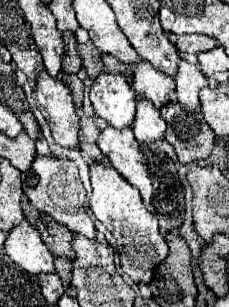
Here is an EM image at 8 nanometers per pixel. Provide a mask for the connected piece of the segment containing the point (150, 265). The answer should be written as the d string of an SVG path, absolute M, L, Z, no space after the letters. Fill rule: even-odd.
M108 160L90 164L90 182L92 182L92 196L88 200L88 208L116 238L116 248L120 254L122 270L134 282L148 284L150 278L154 276L152 272L156 270L158 262L164 262L168 254L168 244L160 236L156 216L146 210L140 198L140 192L132 184L128 184Z

